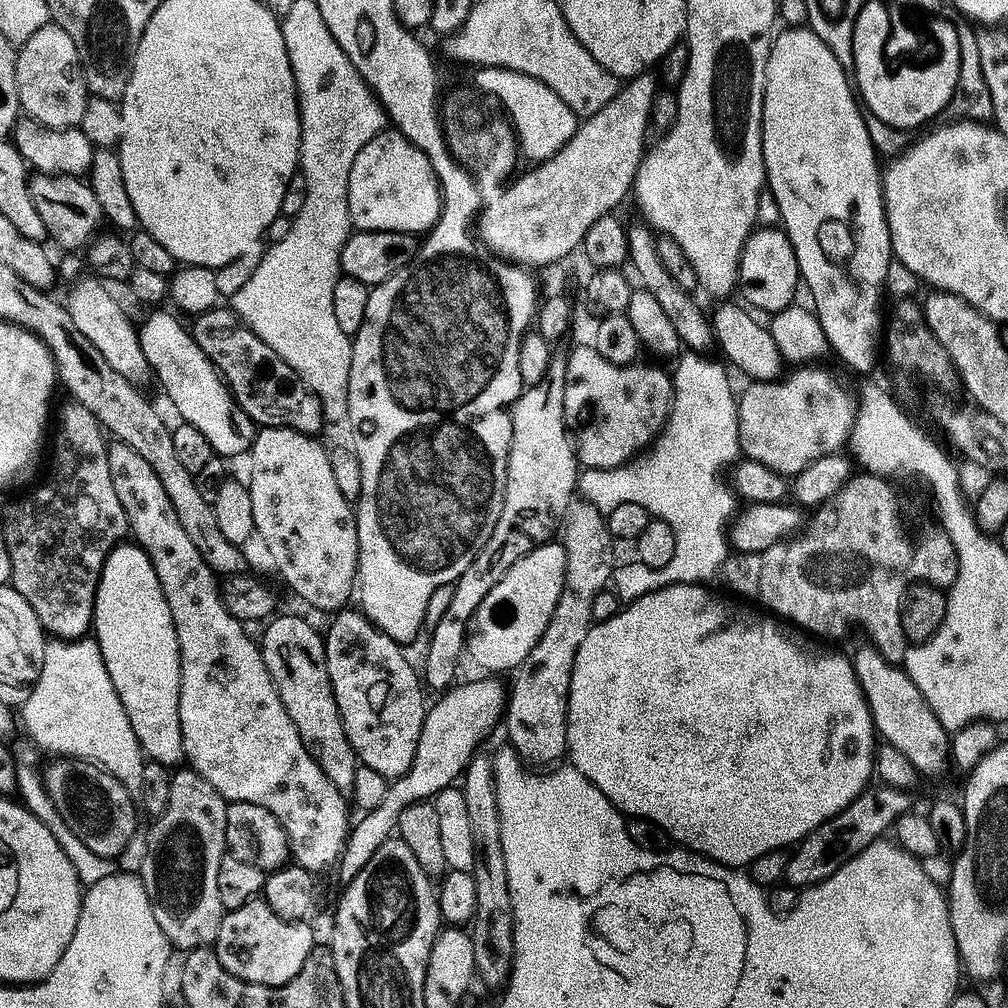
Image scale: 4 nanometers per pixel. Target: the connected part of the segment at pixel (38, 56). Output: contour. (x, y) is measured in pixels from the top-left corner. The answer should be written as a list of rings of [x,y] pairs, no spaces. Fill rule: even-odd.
[[[49,23],[19,49],[16,58],[18,94],[23,115],[48,128],[78,128],[90,99],[88,78],[80,63],[74,38],[57,24]]]

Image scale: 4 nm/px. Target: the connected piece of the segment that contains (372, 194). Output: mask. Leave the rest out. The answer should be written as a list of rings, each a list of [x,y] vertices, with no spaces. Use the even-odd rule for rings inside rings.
[[[385,130],[358,154],[354,170],[350,170],[350,214],[353,225],[362,232],[407,232],[427,234],[435,228],[444,212],[444,193],[438,170],[432,159],[418,146],[410,143],[401,132]]]

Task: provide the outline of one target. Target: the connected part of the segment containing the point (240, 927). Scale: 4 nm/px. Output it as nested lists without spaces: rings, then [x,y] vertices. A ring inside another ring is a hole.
[[[263,899],[252,900],[225,915],[214,951],[222,966],[226,966],[234,978],[267,988],[281,988],[302,974],[302,966],[306,966],[310,954],[317,947],[310,925],[308,922],[295,924],[278,918]]]

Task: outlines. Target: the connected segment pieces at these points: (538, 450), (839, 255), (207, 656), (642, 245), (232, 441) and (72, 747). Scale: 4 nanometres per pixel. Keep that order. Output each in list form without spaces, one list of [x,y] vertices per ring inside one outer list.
[[[559,358],[553,359],[548,370],[548,376],[544,381],[536,387],[529,387],[527,391],[521,395],[520,399],[512,405],[510,409],[510,415],[512,417],[512,449],[508,455],[508,489],[506,490],[506,498],[504,499],[504,505],[502,506],[502,518],[498,522],[498,526],[494,530],[494,534],[490,538],[490,542],[486,542],[486,546],[478,554],[478,558],[474,558],[474,566],[470,566],[470,570],[466,570],[466,574],[462,574],[462,578],[457,580],[454,585],[454,602],[450,602],[450,610],[448,611],[448,619],[444,620],[441,624],[435,625],[431,629],[432,631],[432,645],[428,648],[428,661],[425,662],[424,668],[422,664],[422,680],[429,689],[432,688],[437,694],[444,694],[457,683],[456,679],[456,667],[460,664],[460,655],[465,655],[466,641],[470,635],[470,628],[472,620],[476,616],[476,612],[482,606],[482,602],[486,602],[486,598],[490,598],[490,590],[494,590],[494,586],[498,586],[498,582],[502,582],[502,578],[506,578],[506,574],[510,574],[510,570],[514,570],[514,566],[518,562],[522,562],[522,558],[526,558],[526,554],[530,554],[536,548],[541,548],[542,545],[549,543],[553,539],[552,536],[561,527],[562,521],[568,515],[568,509],[572,507],[574,503],[574,497],[578,492],[578,461],[575,456],[575,450],[572,448],[571,438],[568,433],[568,427],[564,420],[564,385],[567,382],[567,359]]]
[[[788,28],[773,39],[764,95],[766,184],[777,199],[782,231],[790,238],[798,258],[800,279],[806,292],[808,288],[812,295],[812,306],[827,336],[829,349],[838,353],[850,369],[870,374],[884,338],[882,298],[894,257],[888,211],[884,208],[882,164],[880,168],[876,161],[878,153],[868,133],[869,121],[863,115],[849,73],[811,28]]]
[[[119,442],[113,443],[109,447],[108,457],[110,458],[110,474],[114,478],[114,490],[118,493],[118,502],[122,502],[122,510],[126,510],[131,535],[134,537],[135,543],[143,548],[145,554],[150,558],[154,570],[158,574],[158,582],[162,582],[166,602],[170,602],[170,614],[174,614],[174,626],[176,627],[178,646],[180,647],[180,717],[182,718],[182,742],[184,743],[185,761],[190,765],[191,771],[198,773],[202,778],[206,778],[206,782],[210,782],[210,786],[214,786],[214,790],[218,790],[218,794],[222,794],[224,800],[233,804],[253,804],[270,810],[270,814],[274,814],[274,818],[278,818],[278,822],[286,830],[288,844],[292,847],[291,859],[300,867],[310,870],[314,874],[321,874],[320,872],[326,871],[327,868],[335,869],[339,865],[344,848],[348,844],[350,833],[350,821],[348,822],[349,801],[346,799],[345,793],[337,790],[334,782],[330,782],[330,778],[326,778],[322,766],[318,766],[318,762],[314,762],[310,750],[306,750],[294,722],[290,722],[290,714],[286,714],[286,706],[282,706],[282,698],[278,698],[278,690],[270,678],[270,670],[266,670],[261,645],[257,641],[255,644],[248,637],[249,629],[241,624],[238,618],[234,618],[234,614],[230,614],[230,610],[224,605],[222,584],[217,573],[212,571],[211,566],[206,562],[206,558],[202,558],[198,546],[194,546],[194,542],[190,542],[190,534],[186,534],[182,522],[178,522],[178,510],[174,510],[174,502],[170,502],[170,494],[166,494],[166,486],[162,486],[162,478],[158,478],[158,474],[154,474],[154,466],[150,466],[150,462],[146,462],[146,458],[142,458],[142,454],[138,454],[138,450]]]
[[[642,226],[629,229],[628,241],[631,248],[629,261],[631,267],[634,266],[639,278],[642,280],[643,289],[658,300],[666,321],[672,323],[674,330],[677,331],[681,345],[696,354],[707,353],[707,348],[713,347],[714,344],[711,319],[707,315],[704,317],[703,310],[692,301],[695,299],[688,292],[682,290],[678,286],[678,282],[674,281],[674,278],[670,276],[670,272],[666,270],[666,266],[662,265],[661,256],[658,254],[655,233],[649,227]]]
[[[164,310],[153,311],[156,313],[144,325],[140,324],[138,328],[142,354],[146,356],[146,362],[149,363],[155,379],[160,379],[160,384],[164,387],[165,394],[172,399],[172,404],[176,407],[177,414],[194,431],[201,432],[204,435],[205,442],[213,448],[214,451],[212,452],[217,457],[247,457],[251,453],[252,444],[256,440],[257,424],[243,412],[238,402],[232,397],[231,390],[221,379],[215,365],[212,364],[210,358],[203,353],[203,350],[195,342],[193,333],[187,327],[184,329],[170,313],[160,311]]]
[[[85,638],[83,640],[58,640],[53,639],[47,645],[45,650],[45,662],[42,666],[41,677],[38,678],[36,688],[30,694],[29,700],[22,707],[24,713],[24,728],[28,731],[28,736],[41,748],[44,752],[53,752],[56,758],[71,758],[74,760],[83,760],[86,764],[98,764],[101,768],[114,778],[118,778],[118,782],[122,782],[122,786],[126,786],[126,790],[133,794],[138,794],[142,790],[142,770],[146,763],[144,751],[140,749],[138,738],[134,734],[134,726],[130,726],[130,718],[126,714],[126,710],[122,706],[122,698],[118,698],[118,690],[114,690],[114,682],[110,678],[110,674],[106,670],[106,662],[100,653],[100,647],[96,645],[95,639]]]

